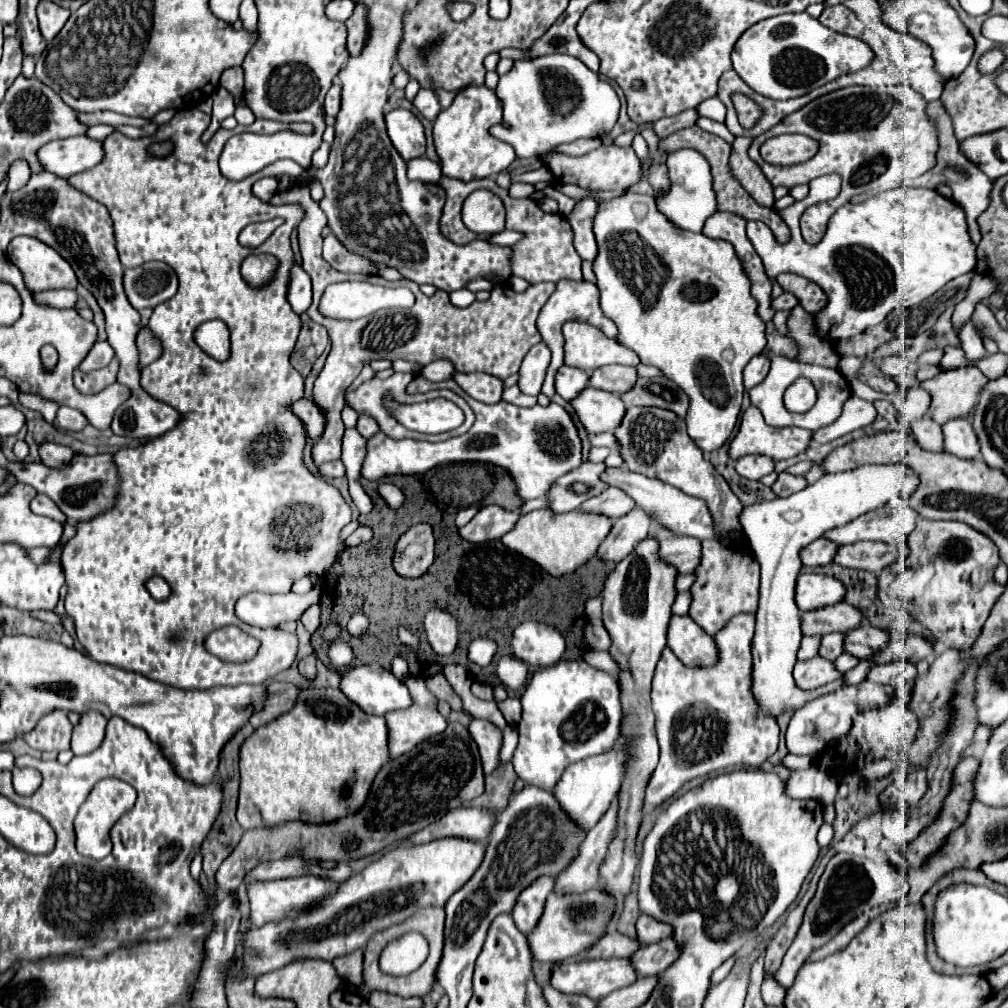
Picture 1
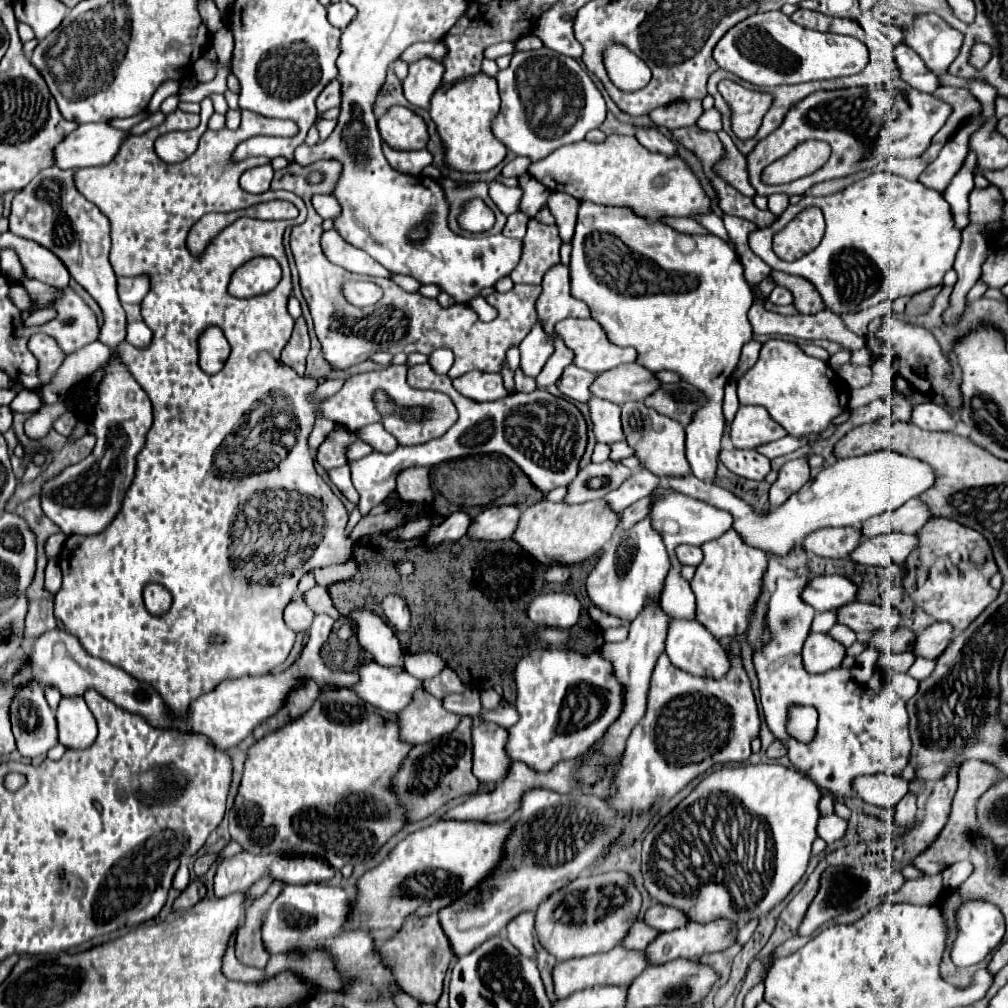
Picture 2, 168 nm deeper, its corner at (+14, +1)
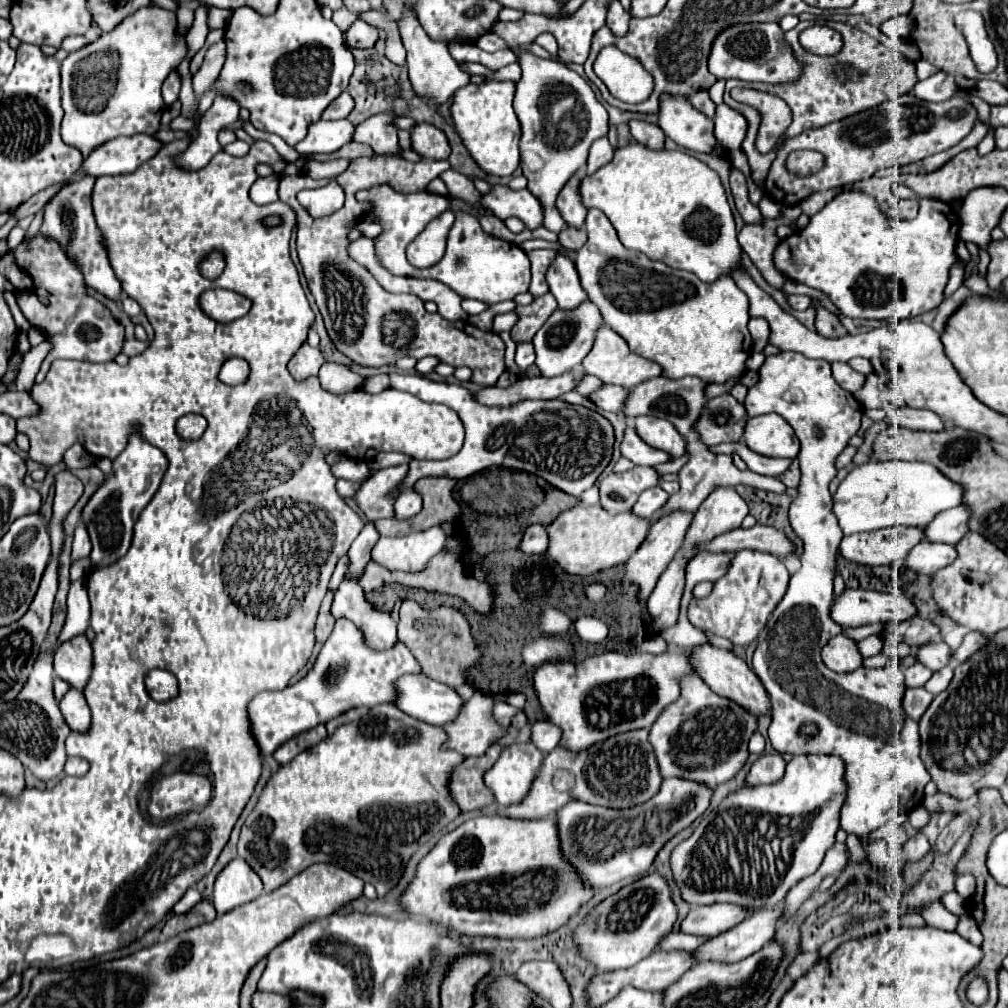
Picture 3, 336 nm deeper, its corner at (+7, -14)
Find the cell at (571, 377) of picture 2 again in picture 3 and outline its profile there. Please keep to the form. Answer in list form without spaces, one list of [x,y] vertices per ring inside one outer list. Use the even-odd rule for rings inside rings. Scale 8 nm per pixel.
[[[605,385],[601,391],[593,393],[591,399],[601,411],[621,411],[625,407],[627,391],[617,385]]]

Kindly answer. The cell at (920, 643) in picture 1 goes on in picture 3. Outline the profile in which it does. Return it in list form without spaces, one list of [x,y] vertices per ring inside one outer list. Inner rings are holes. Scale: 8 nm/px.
[[[979,631],[967,633],[965,639],[963,639],[963,643],[961,643],[961,647],[955,649],[955,653],[953,653],[953,663],[965,663],[965,659],[969,659],[981,647],[985,647],[985,641],[989,641],[989,637],[981,635]]]

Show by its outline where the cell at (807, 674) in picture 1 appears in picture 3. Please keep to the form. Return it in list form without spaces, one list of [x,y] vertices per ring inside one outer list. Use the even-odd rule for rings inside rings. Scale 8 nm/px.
[[[839,633],[833,639],[829,639],[829,643],[821,651],[821,657],[825,665],[837,673],[855,671],[863,665],[863,657],[857,649],[857,641],[849,639],[845,633]]]

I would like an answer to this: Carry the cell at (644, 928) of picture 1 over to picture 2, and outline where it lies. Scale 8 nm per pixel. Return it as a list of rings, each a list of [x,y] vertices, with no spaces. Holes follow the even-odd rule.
[[[652,904],[646,910],[642,920],[658,932],[668,932],[668,930],[674,930],[674,928],[682,928],[688,922],[686,916],[680,910],[670,908],[670,906],[662,906],[662,904]]]

